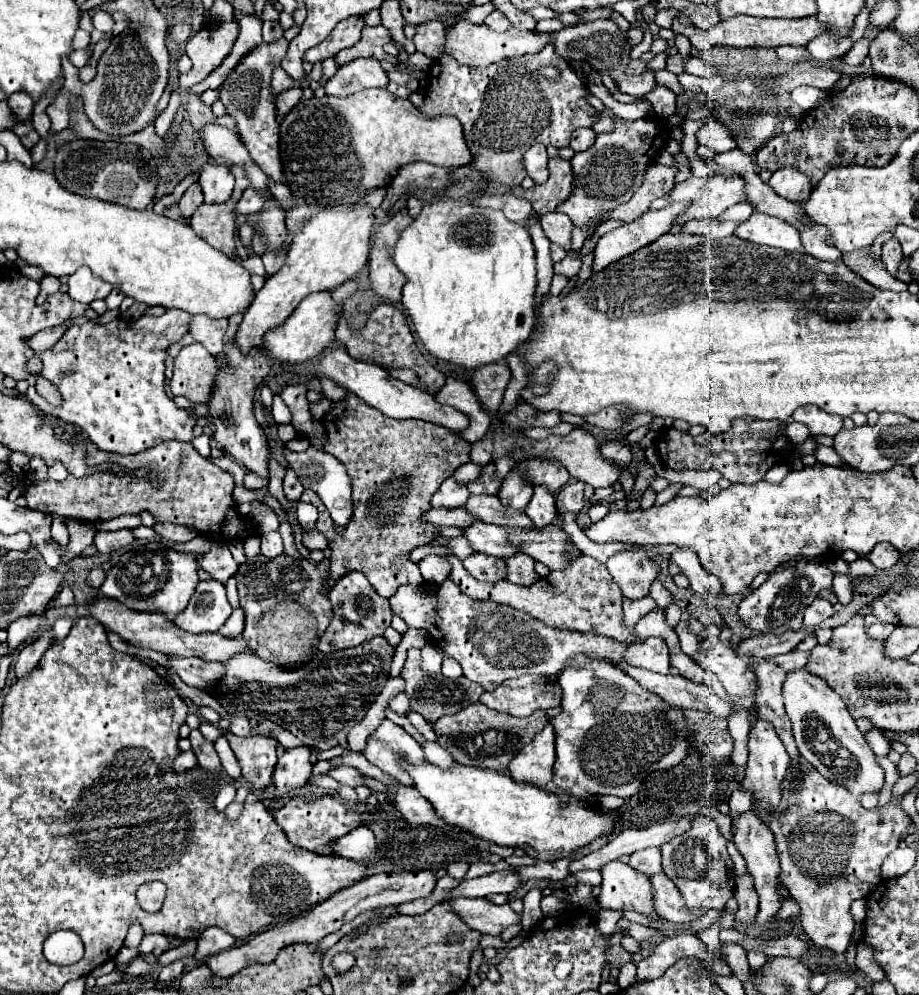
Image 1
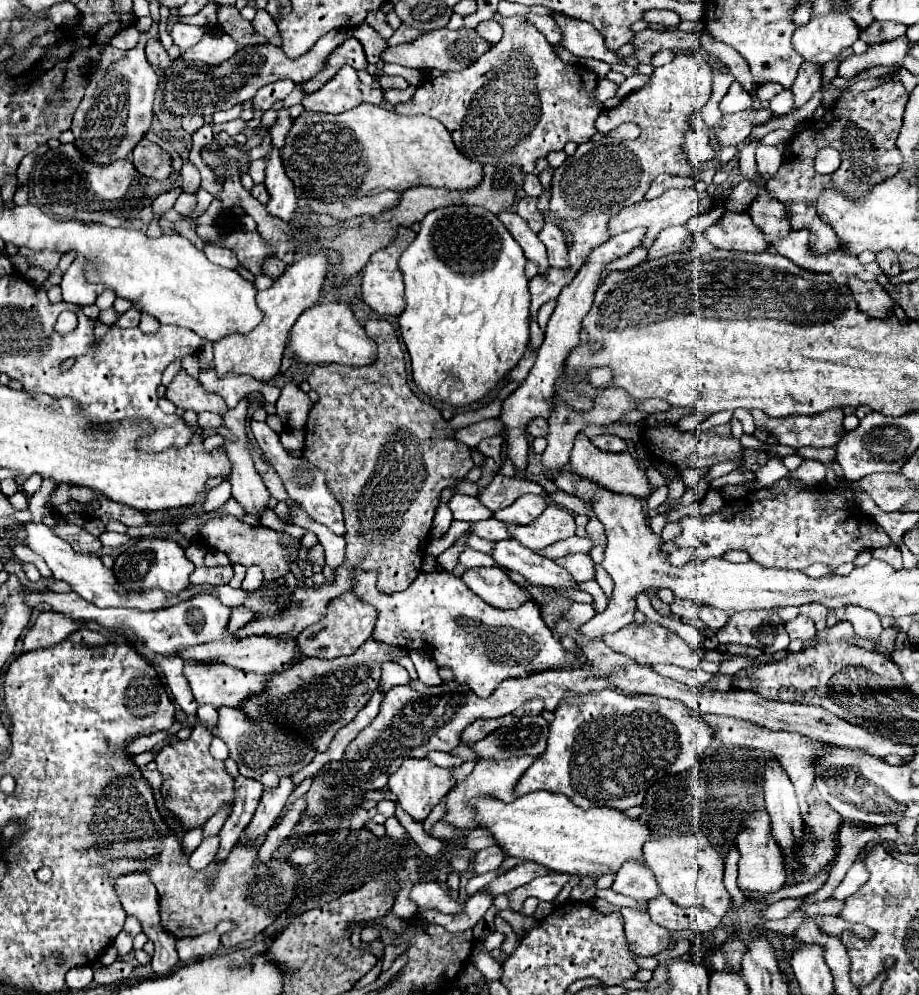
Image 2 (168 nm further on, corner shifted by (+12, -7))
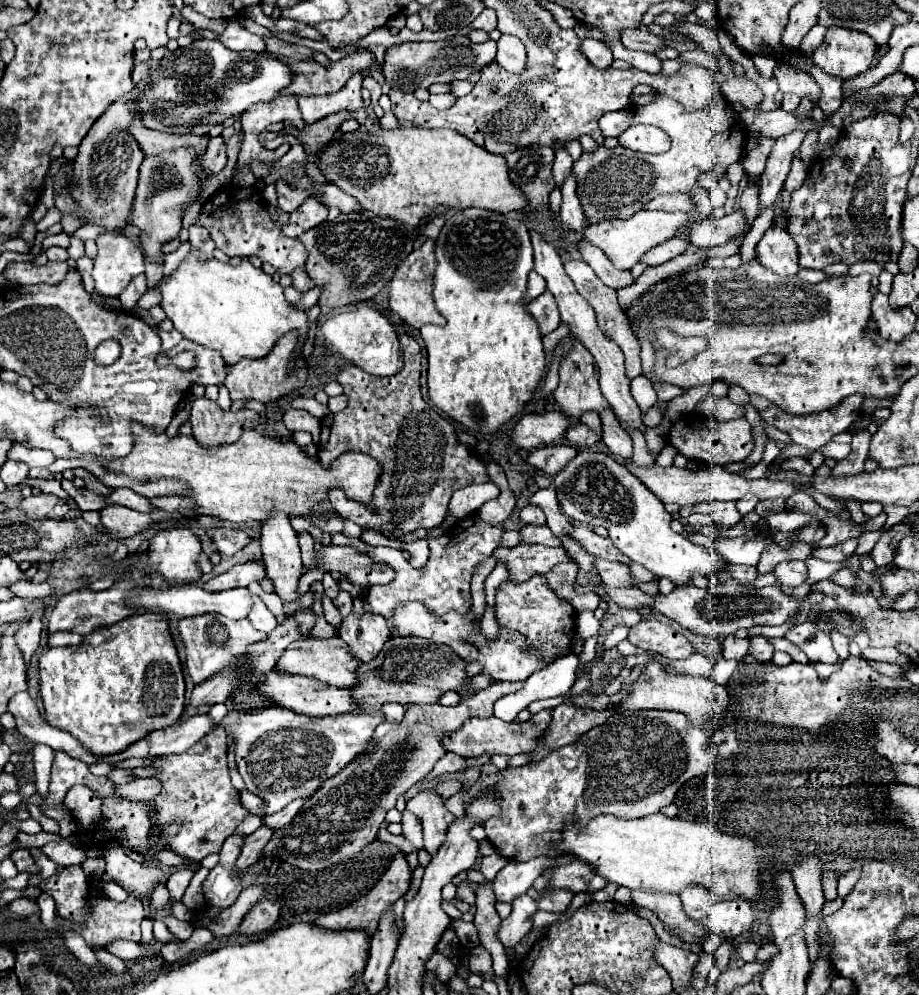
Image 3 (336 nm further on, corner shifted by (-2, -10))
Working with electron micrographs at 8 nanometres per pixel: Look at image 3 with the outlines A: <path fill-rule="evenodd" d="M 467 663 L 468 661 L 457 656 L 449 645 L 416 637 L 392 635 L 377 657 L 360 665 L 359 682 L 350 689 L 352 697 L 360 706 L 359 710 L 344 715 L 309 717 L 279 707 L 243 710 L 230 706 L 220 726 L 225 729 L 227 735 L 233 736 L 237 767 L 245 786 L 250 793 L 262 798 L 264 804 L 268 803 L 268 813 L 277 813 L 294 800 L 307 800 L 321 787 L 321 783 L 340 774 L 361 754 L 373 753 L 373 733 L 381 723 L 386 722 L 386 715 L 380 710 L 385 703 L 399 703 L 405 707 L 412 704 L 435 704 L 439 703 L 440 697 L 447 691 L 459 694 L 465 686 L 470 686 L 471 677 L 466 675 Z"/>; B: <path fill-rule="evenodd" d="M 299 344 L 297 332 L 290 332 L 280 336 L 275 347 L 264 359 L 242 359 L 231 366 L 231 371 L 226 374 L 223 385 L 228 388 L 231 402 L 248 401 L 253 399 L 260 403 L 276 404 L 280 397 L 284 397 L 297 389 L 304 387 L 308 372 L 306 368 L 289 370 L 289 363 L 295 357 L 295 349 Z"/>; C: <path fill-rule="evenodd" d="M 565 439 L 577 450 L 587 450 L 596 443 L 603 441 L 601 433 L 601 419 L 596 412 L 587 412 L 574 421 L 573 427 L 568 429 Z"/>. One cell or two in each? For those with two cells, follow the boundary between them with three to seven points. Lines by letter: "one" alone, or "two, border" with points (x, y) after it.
A: two, border (379, 710), (365, 712), (352, 713)
B: one
C: two, border (578, 421), (587, 424), (597, 433), (600, 433)

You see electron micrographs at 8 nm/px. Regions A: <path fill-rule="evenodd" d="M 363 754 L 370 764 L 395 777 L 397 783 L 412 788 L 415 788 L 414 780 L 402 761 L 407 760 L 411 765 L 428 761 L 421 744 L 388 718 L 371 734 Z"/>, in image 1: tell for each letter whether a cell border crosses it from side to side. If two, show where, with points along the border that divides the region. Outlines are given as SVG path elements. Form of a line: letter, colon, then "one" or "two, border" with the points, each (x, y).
A: one

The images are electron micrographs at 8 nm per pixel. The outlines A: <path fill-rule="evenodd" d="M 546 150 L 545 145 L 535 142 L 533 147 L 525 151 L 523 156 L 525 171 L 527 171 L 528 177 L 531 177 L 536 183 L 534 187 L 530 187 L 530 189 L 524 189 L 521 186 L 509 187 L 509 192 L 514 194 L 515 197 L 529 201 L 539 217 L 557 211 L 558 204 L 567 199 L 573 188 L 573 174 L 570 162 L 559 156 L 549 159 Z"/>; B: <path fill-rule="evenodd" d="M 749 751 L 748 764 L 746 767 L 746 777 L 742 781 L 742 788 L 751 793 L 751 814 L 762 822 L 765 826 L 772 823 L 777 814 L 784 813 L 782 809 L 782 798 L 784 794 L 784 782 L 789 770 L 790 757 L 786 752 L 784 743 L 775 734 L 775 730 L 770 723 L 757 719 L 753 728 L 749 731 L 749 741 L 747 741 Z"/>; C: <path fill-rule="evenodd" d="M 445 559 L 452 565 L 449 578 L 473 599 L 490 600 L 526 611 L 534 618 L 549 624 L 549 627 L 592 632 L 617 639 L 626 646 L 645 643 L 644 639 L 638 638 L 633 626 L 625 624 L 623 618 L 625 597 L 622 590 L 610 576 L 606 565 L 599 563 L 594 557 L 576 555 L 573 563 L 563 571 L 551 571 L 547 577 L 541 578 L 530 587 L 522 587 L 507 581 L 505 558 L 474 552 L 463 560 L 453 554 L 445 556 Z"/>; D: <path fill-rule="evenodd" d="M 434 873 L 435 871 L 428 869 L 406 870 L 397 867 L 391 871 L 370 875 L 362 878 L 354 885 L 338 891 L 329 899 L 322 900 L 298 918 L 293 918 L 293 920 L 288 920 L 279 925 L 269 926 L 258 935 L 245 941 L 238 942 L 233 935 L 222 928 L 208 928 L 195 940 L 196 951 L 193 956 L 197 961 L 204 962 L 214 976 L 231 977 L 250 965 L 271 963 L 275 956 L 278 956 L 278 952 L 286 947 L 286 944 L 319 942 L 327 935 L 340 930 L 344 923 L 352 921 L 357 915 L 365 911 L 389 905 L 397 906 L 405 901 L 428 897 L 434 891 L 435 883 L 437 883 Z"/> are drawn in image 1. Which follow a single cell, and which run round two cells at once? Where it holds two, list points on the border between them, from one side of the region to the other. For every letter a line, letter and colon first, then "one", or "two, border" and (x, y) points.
A: two, border (549, 159), (546, 163), (548, 177), (544, 182), (536, 184)
B: one
C: two, border (462, 560), (462, 565), (474, 577), (483, 582), (494, 583), (506, 580)
D: two, border (239, 942), (220, 952), (211, 954), (203, 961)

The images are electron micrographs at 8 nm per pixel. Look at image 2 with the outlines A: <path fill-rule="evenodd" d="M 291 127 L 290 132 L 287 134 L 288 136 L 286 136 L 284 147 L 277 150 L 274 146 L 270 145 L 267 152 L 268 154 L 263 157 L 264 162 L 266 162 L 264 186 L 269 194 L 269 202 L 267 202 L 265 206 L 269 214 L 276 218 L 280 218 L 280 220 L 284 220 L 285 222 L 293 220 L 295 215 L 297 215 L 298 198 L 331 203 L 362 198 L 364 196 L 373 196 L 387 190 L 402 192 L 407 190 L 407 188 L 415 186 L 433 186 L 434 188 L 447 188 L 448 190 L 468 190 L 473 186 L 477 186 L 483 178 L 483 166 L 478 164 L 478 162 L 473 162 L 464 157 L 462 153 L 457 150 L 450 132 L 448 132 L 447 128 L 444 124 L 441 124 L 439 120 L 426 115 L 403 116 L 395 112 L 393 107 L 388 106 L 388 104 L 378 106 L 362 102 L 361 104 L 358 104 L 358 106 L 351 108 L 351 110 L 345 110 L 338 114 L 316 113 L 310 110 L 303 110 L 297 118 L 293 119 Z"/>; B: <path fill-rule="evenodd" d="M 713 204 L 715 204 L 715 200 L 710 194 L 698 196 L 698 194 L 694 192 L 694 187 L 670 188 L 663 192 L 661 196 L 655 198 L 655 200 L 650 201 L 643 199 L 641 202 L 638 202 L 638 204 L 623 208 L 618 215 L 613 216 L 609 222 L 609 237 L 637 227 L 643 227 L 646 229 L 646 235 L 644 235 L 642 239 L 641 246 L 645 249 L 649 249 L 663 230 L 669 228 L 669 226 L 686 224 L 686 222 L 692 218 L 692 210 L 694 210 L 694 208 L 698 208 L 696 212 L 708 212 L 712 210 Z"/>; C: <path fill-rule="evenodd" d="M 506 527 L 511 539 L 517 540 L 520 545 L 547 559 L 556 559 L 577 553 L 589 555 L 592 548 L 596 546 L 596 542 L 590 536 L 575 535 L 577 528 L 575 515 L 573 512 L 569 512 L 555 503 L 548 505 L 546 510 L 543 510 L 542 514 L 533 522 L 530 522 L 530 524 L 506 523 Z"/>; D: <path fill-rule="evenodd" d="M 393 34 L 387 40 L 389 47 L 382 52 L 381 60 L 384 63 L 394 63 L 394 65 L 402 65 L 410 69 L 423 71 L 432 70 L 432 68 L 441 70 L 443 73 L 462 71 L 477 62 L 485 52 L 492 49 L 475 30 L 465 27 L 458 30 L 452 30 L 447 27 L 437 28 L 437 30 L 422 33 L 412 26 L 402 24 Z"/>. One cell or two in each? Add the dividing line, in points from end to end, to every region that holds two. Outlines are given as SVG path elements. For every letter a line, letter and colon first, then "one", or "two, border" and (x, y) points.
A: two, border (279, 150), (278, 154), (283, 170), (291, 181), (294, 193), (298, 197)
B: one
C: two, border (575, 535), (558, 539), (536, 552)
D: two, border (422, 34), (412, 41), (389, 46)

